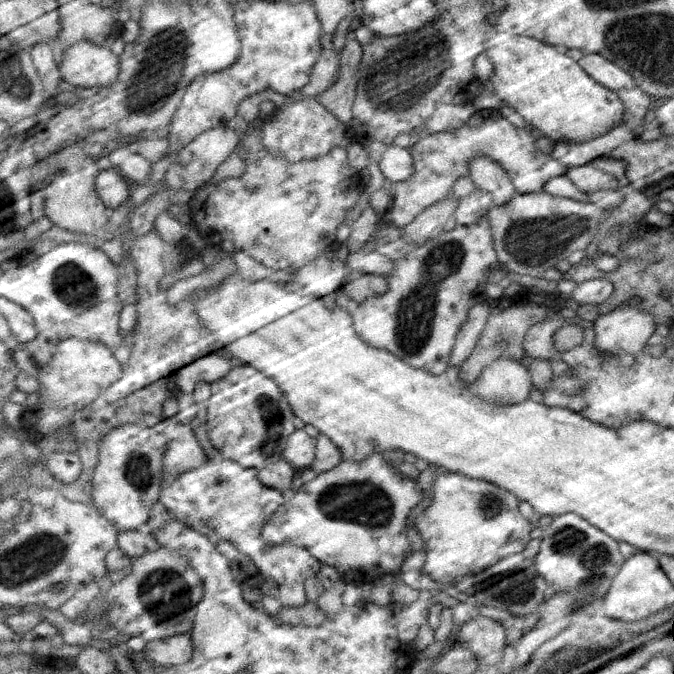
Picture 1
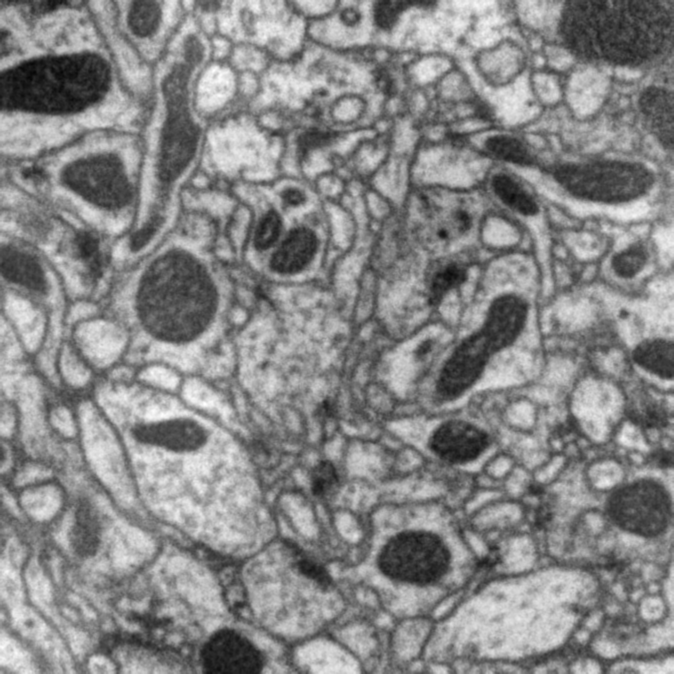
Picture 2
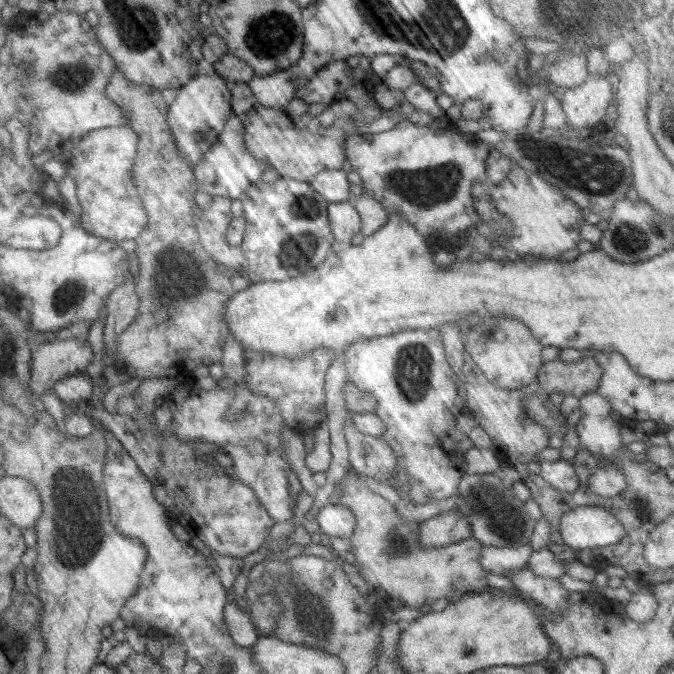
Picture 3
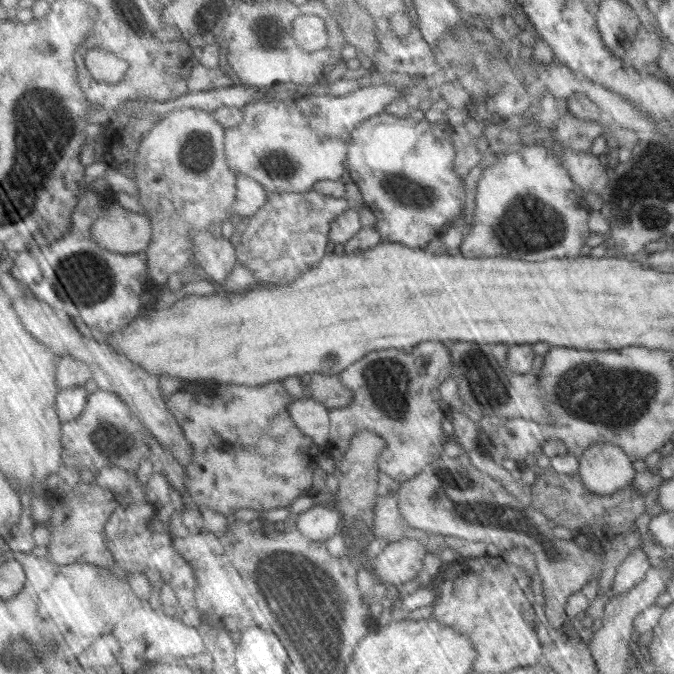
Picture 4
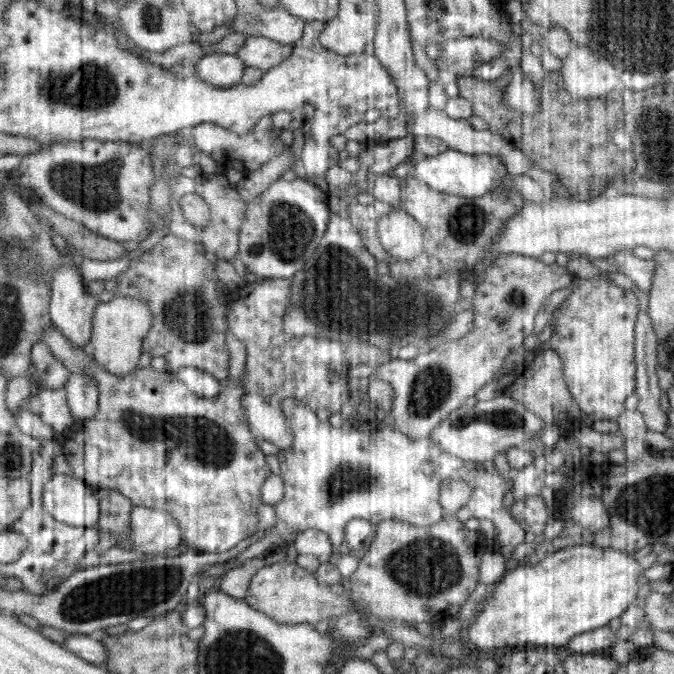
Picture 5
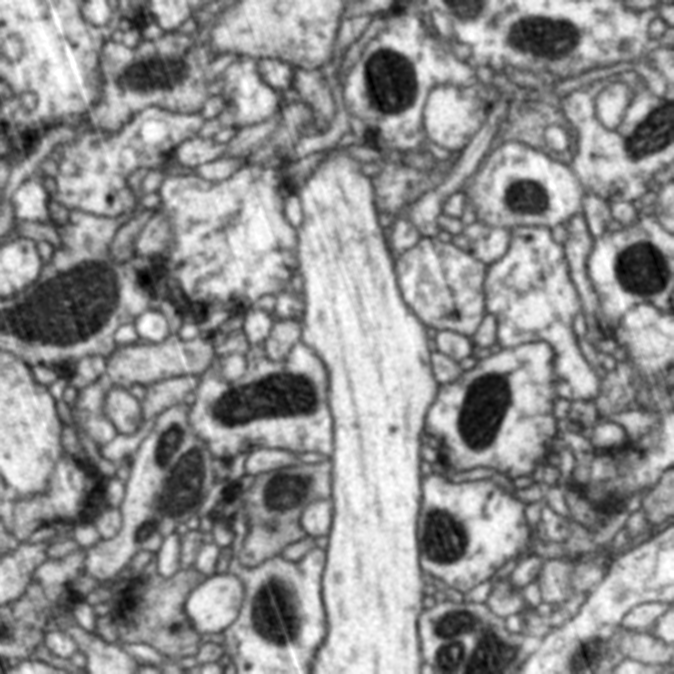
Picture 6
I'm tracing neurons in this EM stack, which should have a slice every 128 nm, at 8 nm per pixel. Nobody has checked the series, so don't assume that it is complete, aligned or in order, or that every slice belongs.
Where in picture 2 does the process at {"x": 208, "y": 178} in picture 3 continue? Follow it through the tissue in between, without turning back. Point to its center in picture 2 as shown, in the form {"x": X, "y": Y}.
{"x": 238, "y": 148}

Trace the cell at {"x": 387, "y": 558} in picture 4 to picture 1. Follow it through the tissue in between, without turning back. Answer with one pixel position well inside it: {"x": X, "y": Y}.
{"x": 489, "y": 175}

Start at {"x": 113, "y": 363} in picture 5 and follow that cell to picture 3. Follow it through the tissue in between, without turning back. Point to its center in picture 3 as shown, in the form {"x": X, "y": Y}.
{"x": 53, "y": 361}

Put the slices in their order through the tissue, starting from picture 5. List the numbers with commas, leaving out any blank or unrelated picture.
5, 2, 3, 1, 6, 4

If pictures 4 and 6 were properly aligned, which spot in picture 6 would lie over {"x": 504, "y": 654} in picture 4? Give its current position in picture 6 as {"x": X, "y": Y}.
{"x": 20, "y": 504}

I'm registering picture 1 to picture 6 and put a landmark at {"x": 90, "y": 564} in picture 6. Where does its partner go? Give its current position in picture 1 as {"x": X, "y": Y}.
{"x": 637, "y": 189}

